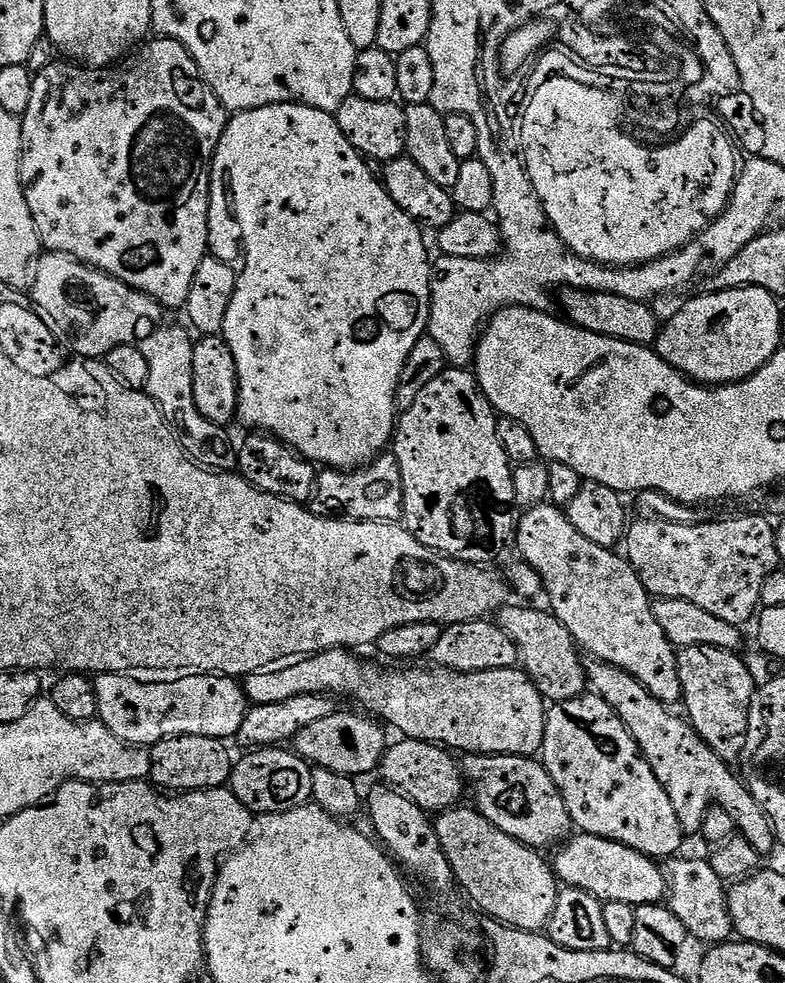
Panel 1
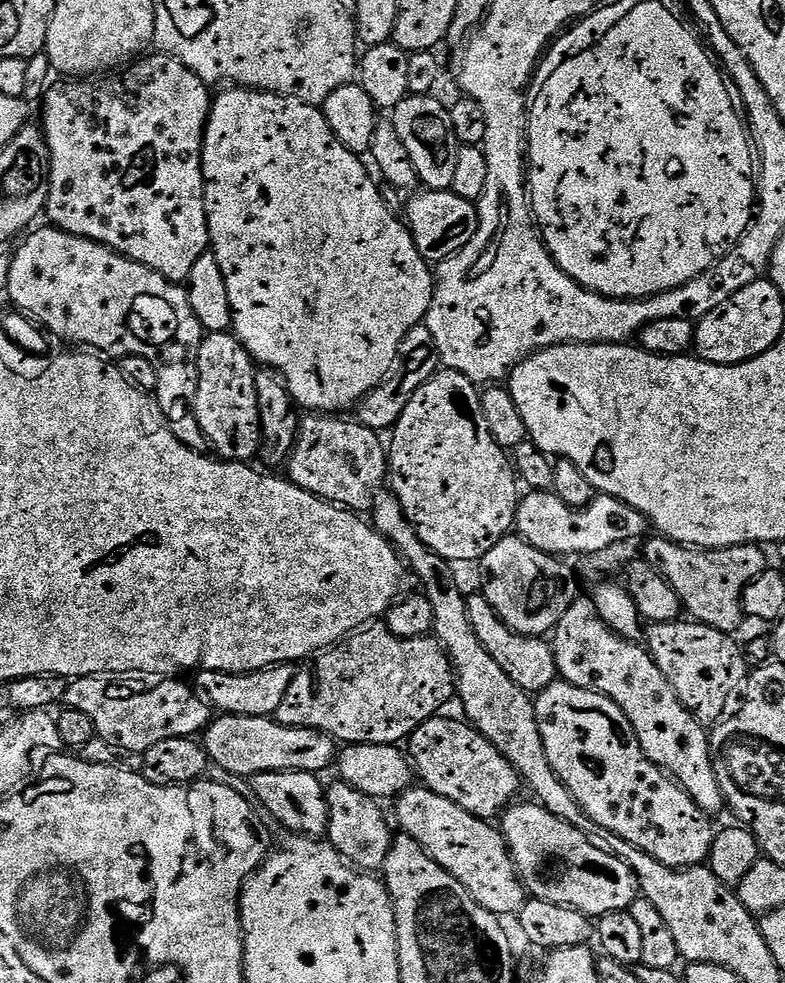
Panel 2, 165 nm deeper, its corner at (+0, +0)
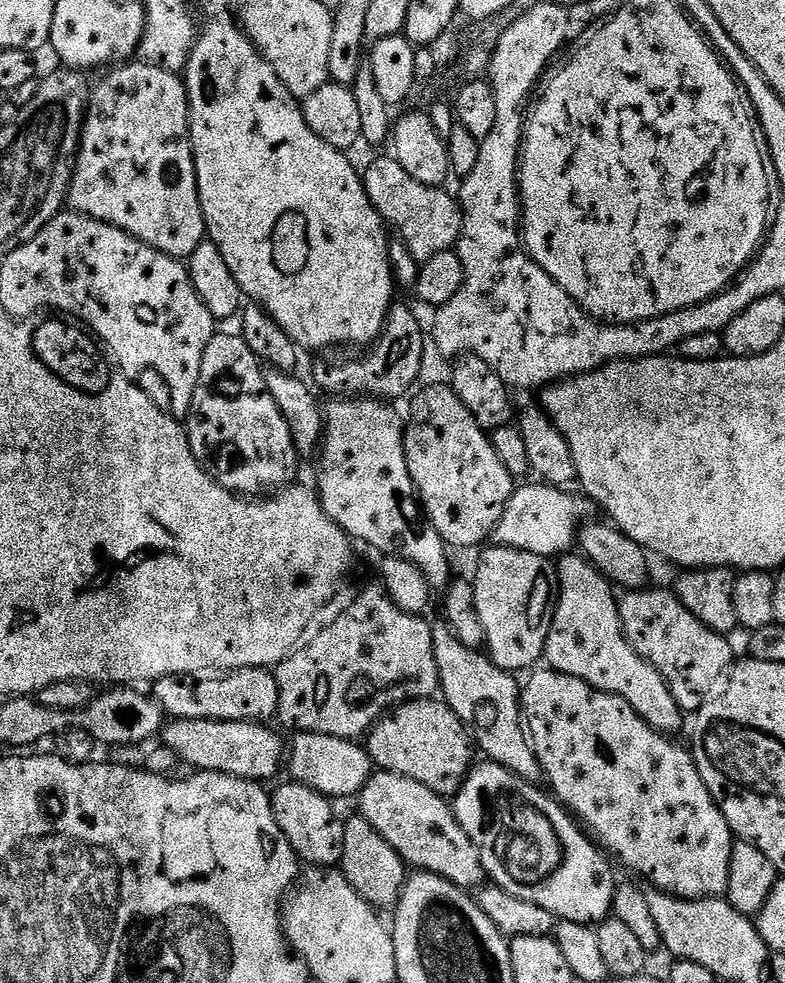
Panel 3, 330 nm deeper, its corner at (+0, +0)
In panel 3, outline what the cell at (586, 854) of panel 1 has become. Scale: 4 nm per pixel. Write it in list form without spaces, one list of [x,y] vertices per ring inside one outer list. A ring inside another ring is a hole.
[[[483,763],[473,767],[456,793],[454,811],[470,842],[478,846],[487,879],[503,892],[534,902],[534,906],[542,906],[542,910],[550,910],[557,921],[569,920],[596,926],[607,920],[618,883],[617,877],[612,877],[609,857],[583,836],[585,833],[581,825],[547,791],[539,792],[541,789],[537,785],[529,784],[502,766]]]

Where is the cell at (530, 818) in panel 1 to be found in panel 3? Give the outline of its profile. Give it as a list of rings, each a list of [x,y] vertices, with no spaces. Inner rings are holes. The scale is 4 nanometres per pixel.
[[[440,698],[409,700],[407,704],[401,704],[399,708],[387,713],[367,733],[366,747],[368,756],[377,769],[397,772],[414,782],[422,782],[422,786],[445,798],[455,797],[474,767],[474,741],[458,714],[454,714],[454,710]]]

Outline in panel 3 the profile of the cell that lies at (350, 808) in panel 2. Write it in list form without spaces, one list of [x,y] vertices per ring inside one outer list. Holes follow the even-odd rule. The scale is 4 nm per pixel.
[[[353,814],[344,820],[344,849],[339,867],[350,886],[354,886],[354,890],[367,904],[377,910],[395,909],[400,901],[400,892],[404,889],[406,865],[394,846],[390,846],[390,842],[386,842],[386,838],[382,838],[382,834],[378,834],[378,830],[374,830],[364,816]]]

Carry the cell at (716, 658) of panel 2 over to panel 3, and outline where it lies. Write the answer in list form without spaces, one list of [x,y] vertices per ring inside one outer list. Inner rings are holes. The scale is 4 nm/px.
[[[645,586],[619,597],[620,625],[624,628],[624,637],[647,664],[662,674],[681,712],[695,714],[717,691],[716,683],[725,679],[734,663],[732,648],[728,645],[729,637],[698,622],[698,618],[682,606],[675,591],[663,592],[652,587]]]

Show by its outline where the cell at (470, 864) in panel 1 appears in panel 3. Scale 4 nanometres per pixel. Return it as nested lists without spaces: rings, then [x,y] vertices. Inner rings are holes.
[[[380,770],[371,776],[368,785],[360,791],[358,803],[359,815],[364,816],[366,822],[370,822],[370,826],[374,826],[374,830],[378,830],[386,842],[390,842],[390,846],[394,846],[405,865],[421,872],[432,872],[465,890],[479,889],[485,883],[486,873],[478,854],[478,846],[474,846],[466,830],[462,830],[453,805],[445,797],[434,794],[434,790],[422,786],[422,782],[414,782],[397,772]]]

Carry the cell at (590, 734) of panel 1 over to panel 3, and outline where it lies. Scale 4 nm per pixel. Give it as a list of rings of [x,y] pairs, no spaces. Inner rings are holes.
[[[533,671],[528,676],[533,675],[529,678],[528,685],[526,683],[523,685],[520,693],[520,711],[528,738],[532,742],[532,749],[540,763],[543,779],[546,784],[548,780],[549,786],[547,785],[547,787],[554,793],[555,799],[585,829],[593,828],[600,835],[601,841],[599,840],[599,843],[609,857],[615,858],[617,856],[630,871],[637,872],[641,876],[641,878],[639,877],[641,881],[649,880],[652,883],[649,885],[653,889],[666,892],[670,896],[676,896],[679,900],[707,900],[723,897],[728,891],[728,879],[730,878],[730,854],[734,843],[732,827],[728,825],[722,810],[714,802],[706,782],[702,782],[702,774],[698,774],[698,766],[692,760],[691,751],[685,745],[683,748],[682,745],[675,744],[672,741],[675,739],[669,738],[665,733],[658,732],[655,728],[650,727],[622,698],[599,692],[597,688],[592,688],[586,682],[582,682],[578,678],[570,678],[561,672],[538,671]]]

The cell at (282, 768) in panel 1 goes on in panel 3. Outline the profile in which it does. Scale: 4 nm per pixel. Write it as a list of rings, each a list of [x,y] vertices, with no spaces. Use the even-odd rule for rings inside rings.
[[[287,782],[277,792],[271,793],[274,819],[286,834],[290,846],[305,865],[316,868],[336,868],[344,849],[344,820],[336,817],[333,801],[305,784]]]

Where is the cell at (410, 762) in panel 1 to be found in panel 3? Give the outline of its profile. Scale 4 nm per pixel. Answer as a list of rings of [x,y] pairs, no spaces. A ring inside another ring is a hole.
[[[313,732],[299,733],[295,739],[293,744],[291,741],[290,755],[286,760],[287,767],[292,767],[291,779],[326,797],[359,797],[360,791],[368,785],[368,780],[374,774],[374,765],[368,756],[367,747],[361,746],[355,740],[343,740]]]

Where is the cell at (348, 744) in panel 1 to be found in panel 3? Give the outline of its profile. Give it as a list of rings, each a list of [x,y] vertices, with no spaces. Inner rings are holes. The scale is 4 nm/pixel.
[[[169,719],[162,729],[163,747],[174,750],[181,765],[189,764],[192,770],[201,772],[225,772],[227,776],[241,776],[244,780],[265,782],[272,780],[280,772],[280,764],[286,760],[286,740],[276,732],[271,732],[263,723],[222,722],[221,720],[174,720]]]

